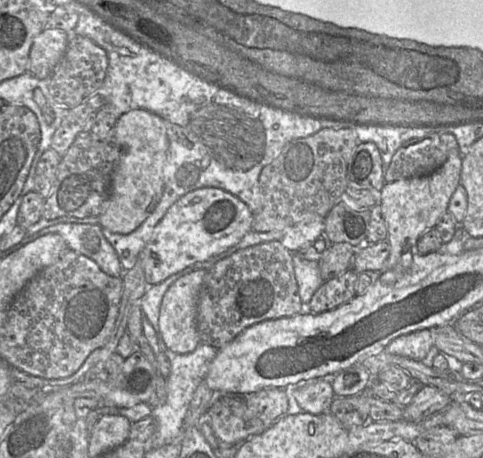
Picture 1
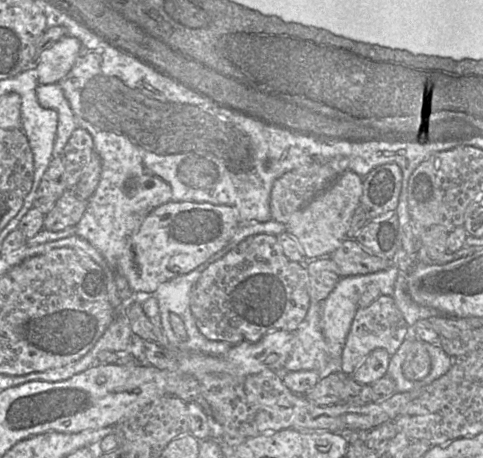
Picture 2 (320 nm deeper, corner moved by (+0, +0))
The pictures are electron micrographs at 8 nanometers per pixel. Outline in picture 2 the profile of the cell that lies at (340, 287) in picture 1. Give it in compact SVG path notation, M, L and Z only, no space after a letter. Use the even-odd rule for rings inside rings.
M380 295L370 305L359 307L343 347L340 370L351 376L363 359L377 348L385 349L390 355L394 355L405 340L409 327L403 313L390 295Z

